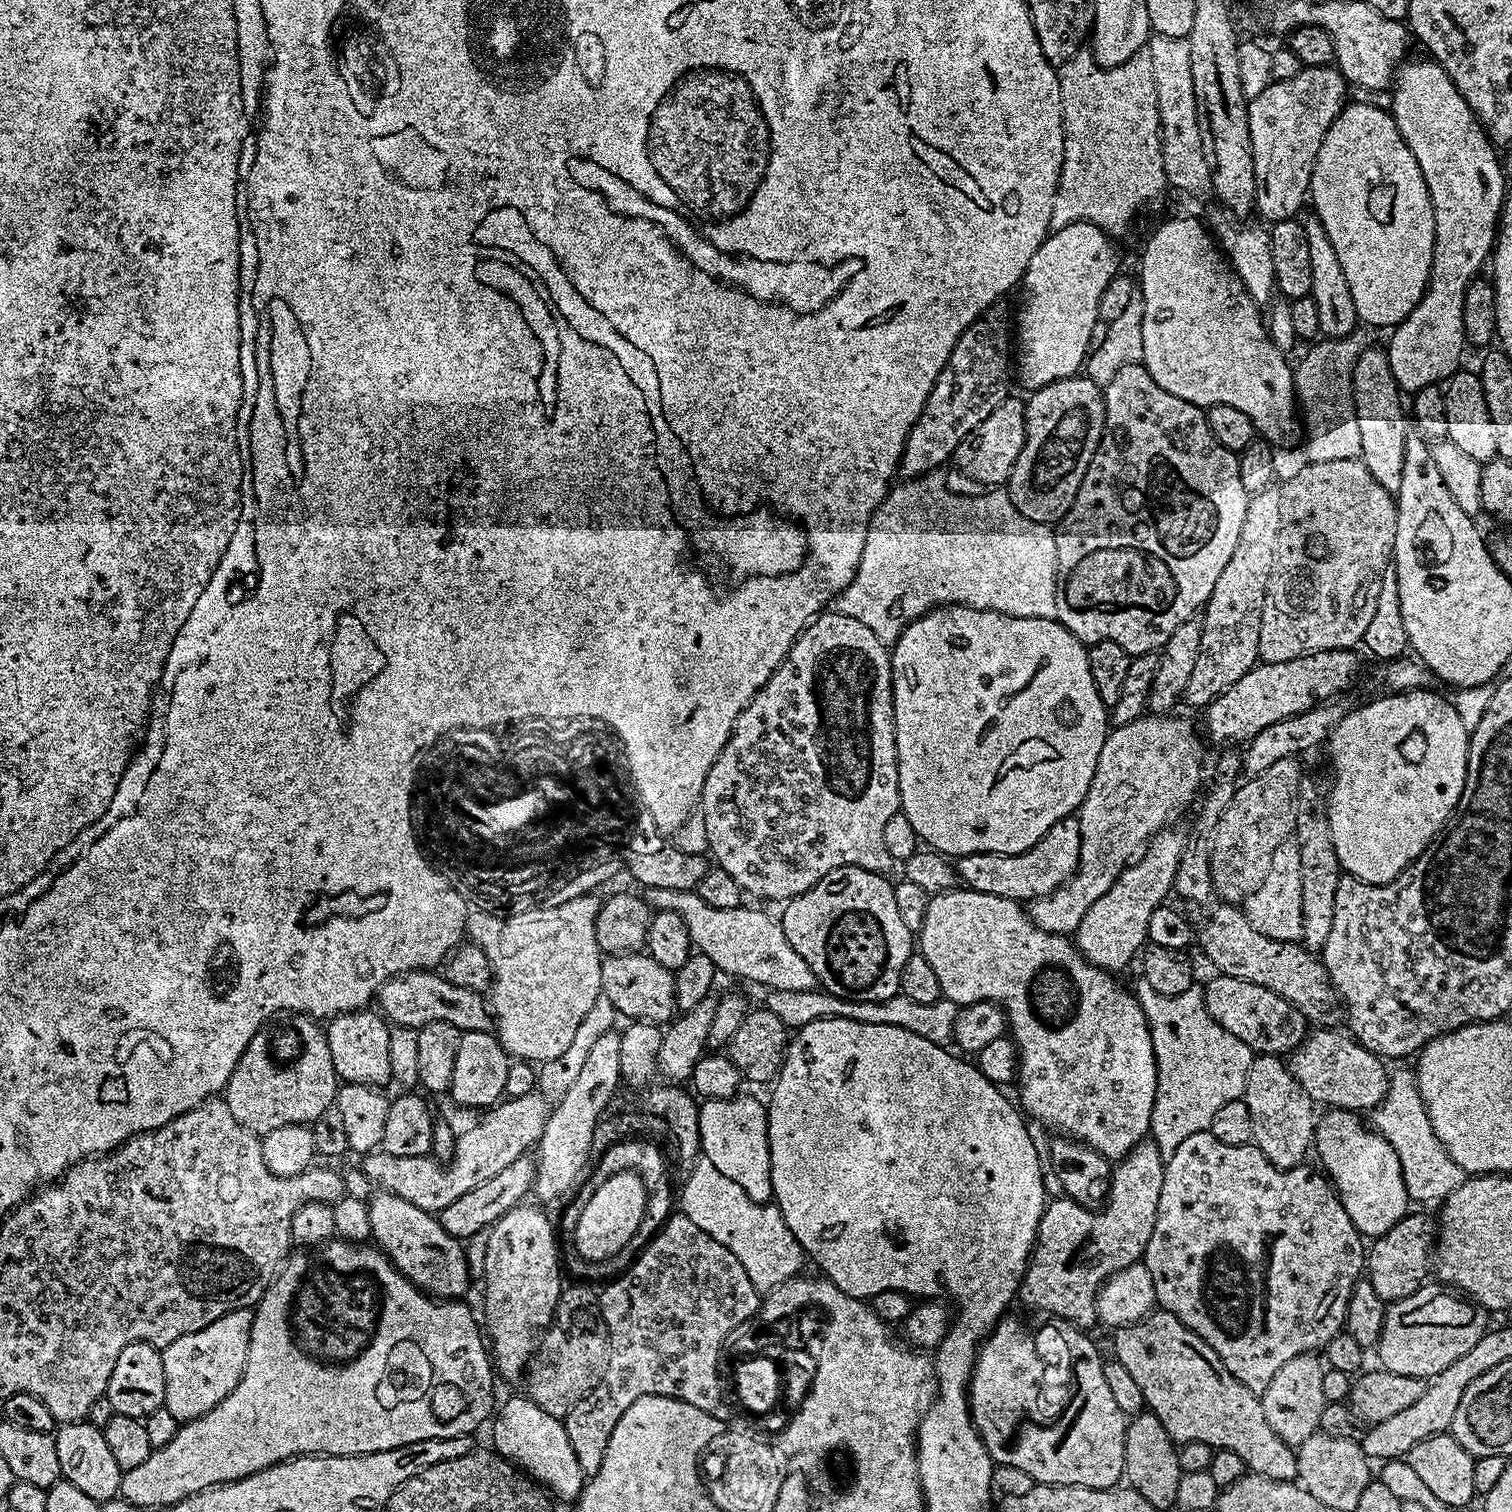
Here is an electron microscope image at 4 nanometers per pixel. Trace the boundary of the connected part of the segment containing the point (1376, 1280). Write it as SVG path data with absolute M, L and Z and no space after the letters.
M1404 1215L1389 1232L1375 1237L1366 1252L1366 1279L1374 1286L1378 1298L1385 1302L1395 1302L1420 1291L1427 1281L1424 1279L1430 1276L1430 1261L1434 1256L1434 1224L1424 1216L1412 1215Z

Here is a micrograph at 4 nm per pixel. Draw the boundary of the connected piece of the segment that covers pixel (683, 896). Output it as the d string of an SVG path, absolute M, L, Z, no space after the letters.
M649 888L646 899L653 909L678 914L686 922L686 930L690 934L693 945L704 953L710 962L721 973L729 972L732 976L741 976L744 980L753 980L756 984L765 984L765 989L813 991L817 987L816 975L810 966L806 966L806 958L790 946L784 933L783 923L756 908L741 906L734 910L714 910L714 906L706 906L702 898L693 890L658 890Z

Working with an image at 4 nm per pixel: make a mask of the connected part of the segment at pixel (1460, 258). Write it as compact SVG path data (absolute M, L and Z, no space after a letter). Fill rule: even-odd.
M1431 58L1423 59L1417 64L1408 62L1403 65L1402 71L1394 81L1394 91L1391 93L1392 105L1390 105L1398 130L1410 146L1424 175L1432 199L1436 235L1436 242L1432 246L1432 266L1424 291L1416 301L1413 312L1401 324L1391 329L1392 337L1389 338L1388 344L1386 343L1390 370L1394 370L1394 378L1398 382L1401 393L1404 394L1414 394L1431 384L1447 381L1461 367L1460 355L1464 350L1466 351L1463 299L1466 298L1468 284L1481 275L1480 267L1487 260L1489 263L1493 255L1506 195L1504 189L1506 173L1487 132L1470 110L1466 98L1462 98L1462 94L1446 74L1446 70Z

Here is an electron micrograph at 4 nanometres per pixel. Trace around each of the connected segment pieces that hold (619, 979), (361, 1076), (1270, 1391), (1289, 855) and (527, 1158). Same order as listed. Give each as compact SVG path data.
M643 951L625 956L605 955L600 961L600 990L603 999L616 1007L629 1021L645 1020L647 1024L667 1025L677 1015L676 977L673 969L664 968Z
M361 1010L333 1016L327 1021L326 1035L330 1062L334 1062L334 1070L341 1081L376 1086L381 1083L379 1080L389 1079L390 1025L379 1011Z
M1305 1354L1298 1358L1292 1358L1274 1374L1270 1386L1260 1396L1260 1405L1266 1414L1266 1422L1291 1448L1299 1449L1311 1436L1320 1432L1320 1419L1322 1410L1328 1403L1326 1394L1322 1394L1322 1378L1326 1368L1321 1357L1316 1354Z
M1289 838L1278 846L1278 850L1274 850L1274 862L1270 862L1266 882L1262 882L1262 886L1258 886L1258 890L1243 901L1242 911L1247 914L1250 926L1254 926L1258 934L1266 934L1266 938L1296 942L1303 937L1302 854L1298 852L1296 839Z
M531 1155L519 1156L502 1174L494 1174L490 1182L482 1182L482 1186L474 1186L470 1194L462 1194L458 1202L450 1202L438 1213L440 1224L455 1240L467 1242L471 1236L483 1233L492 1227L501 1216L506 1215L511 1208L521 1207L524 1195L531 1193L536 1179L536 1165Z

